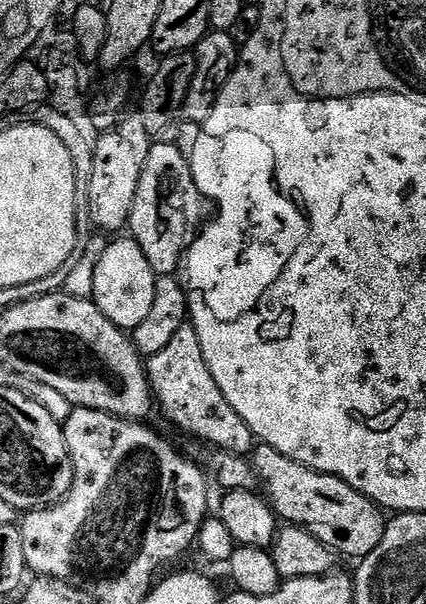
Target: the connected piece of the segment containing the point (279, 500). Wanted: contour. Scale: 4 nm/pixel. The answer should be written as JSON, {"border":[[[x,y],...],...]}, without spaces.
{"border":[[[264,444],[252,451],[251,465],[264,497],[282,523],[301,526],[340,557],[342,554],[345,558],[360,560],[379,548],[387,525],[386,515],[380,506],[343,480],[307,468]]]}

